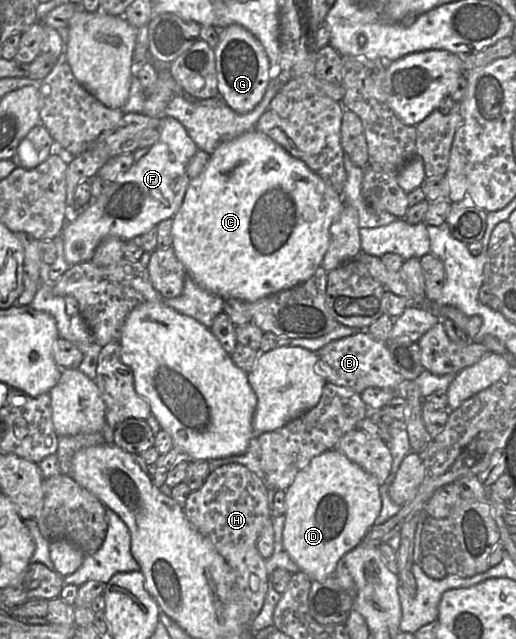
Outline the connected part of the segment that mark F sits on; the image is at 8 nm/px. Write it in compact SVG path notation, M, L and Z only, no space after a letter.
M164 115L159 116L159 118L160 125L158 126L158 130L160 137L151 146L150 151L135 162L128 171L120 175L104 194L92 199L88 205L77 213L70 212L70 219L60 234L64 240L65 260L70 266L90 261L95 249L104 238L115 236L122 240L129 240L142 236L161 221L173 218L180 208L190 182L190 178L186 173L186 166L198 151L198 147L178 120Z

